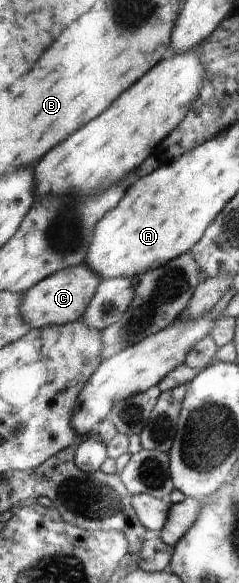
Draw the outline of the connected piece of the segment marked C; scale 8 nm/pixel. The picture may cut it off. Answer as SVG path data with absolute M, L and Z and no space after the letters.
M87 262L46 277L24 294L23 316L31 329L45 329L80 320L88 311L103 278Z

